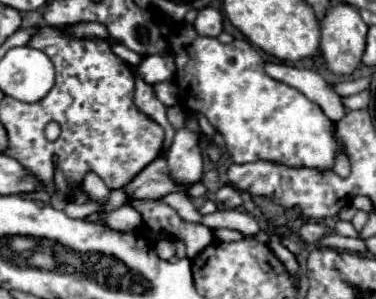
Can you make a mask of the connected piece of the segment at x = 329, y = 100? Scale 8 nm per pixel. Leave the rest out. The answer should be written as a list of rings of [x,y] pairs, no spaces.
[[[266,63],[266,73],[282,81],[300,93],[304,93],[310,101],[314,101],[332,121],[340,121],[346,115],[346,107],[342,103],[342,95],[334,91],[334,87],[316,71],[298,69],[286,63]]]

